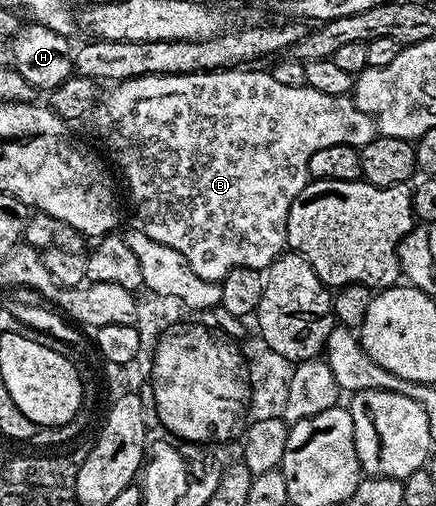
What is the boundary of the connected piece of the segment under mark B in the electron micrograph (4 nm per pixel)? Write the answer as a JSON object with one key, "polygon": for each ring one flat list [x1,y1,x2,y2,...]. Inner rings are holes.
{"polygon":[[231,69,231,70,229,70,229,71,197,71,197,72,196,72,196,73,188,73,188,74,187,74,187,75,145,75,145,76,144,76,144,77,136,77,136,78,135,78,135,79,126,79,126,80,124,80,124,81,123,81,123,82,122,82,122,83,115,83,115,84,113,84,113,86,111,86,111,87,110,87,110,88,109,88,109,90,107,90,107,91,110,91,110,92,108,92,108,93,107,93,107,95,106,95,106,96,104,96,104,94,103,94,103,95,102,95,102,96,101,96,101,99,100,99,100,102,99,102,99,103,98,103,98,104,97,104,97,106,95,106,95,107,94,107,94,108,93,108,93,111,92,111,92,117,94,117,94,131,95,131,95,133,96,133,96,134,98,134,98,135,99,135,99,137,100,137,100,138,102,138,102,143,103,143,103,145,104,145,104,146,106,146,106,151,107,151,107,153,108,153,108,154,110,154,110,155,111,155,111,157,112,157,112,158,114,158,114,163,115,163,115,165,116,165,116,166,118,166,118,171,119,171,119,172,118,172,118,171,117,171,117,174,118,174,118,175,119,175,119,176,120,176,120,179,121,179,121,175,120,175,120,174,122,174,122,179,123,179,123,181,124,181,124,182,126,182,126,187,127,187,127,189,128,189,128,190,130,190,130,203,131,203,131,205,132,205,132,206,134,206,134,215,135,215,135,217,136,217,136,218,138,218,138,221,136,221,136,223,137,223,137,226,138,226,138,227,139,227,139,228,141,228,141,229,142,229,142,231,143,231,143,232,144,232,144,233,146,233,146,234,147,234,147,236,148,236,148,237,150,237,150,238,151,238,151,239,153,239,153,241,158,241,158,242,159,242,159,243,160,243,160,244,162,244,162,245,166,245,166,246,168,246,168,247,169,247,169,248,171,248,171,249,174,249,174,250,176,250,176,252,178,252,178,253,180,253,180,254,183,254,183,255,184,255,184,257,185,257,185,258,186,258,186,259,187,259,187,261,188,261,188,265,190,265,190,266,191,266,191,267,192,267,192,271,193,271,193,273,196,273,196,275,197,275,197,276,198,276,198,277,200,277,200,278,202,278,202,279,203,279,203,280,204,280,204,281,206,281,206,282,208,282,208,283,215,283,215,284,217,284,217,283,218,283,218,282,219,282,219,281,220,281,220,280,222,280,222,279,223,279,223,278,224,278,224,276,225,276,225,275,226,275,226,274,228,274,228,272,230,272,230,271,231,271,231,270,232,270,232,269,236,269,236,268,237,268,237,267,247,267,247,268,248,268,248,269,256,269,256,270,257,270,257,271,262,271,262,270,263,270,263,269,265,269,265,268,267,268,267,267,269,267,269,266,270,266,270,264,271,264,271,263,273,263,273,262,274,262,274,260,275,260,275,259,277,259,277,258,278,258,278,256,279,256,279,255,281,255,281,254,283,254,283,252,285,252,285,251,286,251,286,250,287,250,287,245,286,245,286,222,287,222,287,221,288,221,288,209,292,209,292,201,293,201,293,200,294,200,294,199,295,199,295,198,296,198,296,197,297,197,297,195,298,195,298,194,299,194,299,193,300,193,300,189,304,189,304,188,305,188,305,187,306,187,306,185,307,185,307,182,308,182,308,180,309,180,309,179,310,179,310,174,309,174,309,173,308,173,308,161,309,161,309,160,310,160,310,158,311,158,311,157,312,157,312,153,316,153,316,149,328,149,328,148,329,148,329,147,331,147,331,146,332,146,332,145,348,145,348,146,349,146,349,147,357,147,357,148,359,148,359,149,360,149,360,148,361,148,361,147,363,147,363,146,364,146,364,145,368,145,368,141,372,141,372,140,373,140,373,139,375,139,375,137,376,137,376,130,375,130,375,118,374,118,374,117,373,117,373,116,371,116,371,115,369,115,369,114,368,114,368,113,364,113,364,112,361,112,361,111,360,111,360,109,358,109,358,108,357,108,357,105,355,105,355,104,354,104,354,101,353,101,353,98,350,98,350,97,347,97,347,96,344,96,344,95,329,95,329,94,328,94,328,93,316,93,316,89,312,89,312,88,311,88,311,87,308,87,308,86,305,86,305,87,293,87,293,86,292,86,292,85,283,85,283,84,282,84,282,83,281,83,281,81,276,81,276,77,275,77,275,76,274,76,274,74,273,74,273,73,271,73,271,72,270,72,270,71,269,71,269,70,266,70,266,71,254,71,254,70,258,70,258,69]]}

